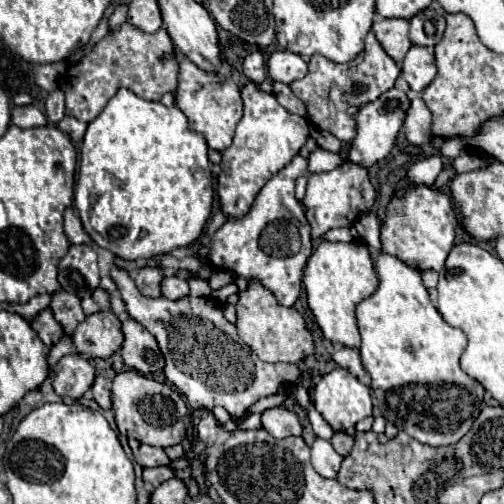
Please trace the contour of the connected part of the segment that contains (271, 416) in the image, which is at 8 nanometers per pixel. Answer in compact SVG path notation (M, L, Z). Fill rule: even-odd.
M284 406L264 410L262 412L262 428L268 430L276 438L288 438L288 436L302 434L302 424L300 424L298 416Z

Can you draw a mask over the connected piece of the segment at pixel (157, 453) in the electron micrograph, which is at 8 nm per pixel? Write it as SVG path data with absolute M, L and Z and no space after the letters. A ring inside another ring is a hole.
M140 444L138 454L134 456L134 460L136 460L142 468L170 464L170 458L166 456L166 452L164 452L162 448L154 448L154 446L148 446L148 444Z

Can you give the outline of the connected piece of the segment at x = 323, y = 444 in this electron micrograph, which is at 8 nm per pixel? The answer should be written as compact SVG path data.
M316 438L312 444L312 466L324 478L336 478L342 456L332 448L328 440Z

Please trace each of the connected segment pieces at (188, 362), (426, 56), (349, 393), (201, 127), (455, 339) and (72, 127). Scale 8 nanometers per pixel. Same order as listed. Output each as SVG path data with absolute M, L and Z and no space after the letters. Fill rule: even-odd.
M112 266L110 268L110 278L116 282L120 294L122 294L122 300L126 304L126 310L128 314L140 322L156 340L158 340L158 346L166 358L166 368L164 368L164 374L166 374L166 382L176 386L178 392L184 396L184 400L188 402L188 406L192 410L202 410L202 408L208 408L212 410L214 406L222 406L230 416L234 418L240 418L242 414L246 414L246 410L260 398L264 396L272 396L278 392L280 384L282 382L296 382L302 372L296 364L268 364L268 362L262 362L242 340L240 336L236 334L236 326L230 324L224 314L222 314L222 308L216 300L212 298L194 298L194 296L186 296L182 300L168 300L164 296L160 298L148 298L148 296L142 296L134 284L134 280L130 278L130 274L118 266Z
M412 46L402 64L402 78L410 84L410 90L422 92L436 76L434 54L426 46Z
M336 368L322 376L322 380L312 390L312 402L314 402L314 408L332 426L334 432L346 432L354 428L360 420L372 416L370 388L364 386L356 376L352 376L348 370L342 370L342 368Z
M174 54L180 64L180 76L178 76L178 90L176 90L176 104L186 114L190 128L196 132L202 132L208 140L208 146L216 152L224 152L234 138L234 128L242 116L242 98L238 88L240 74L226 62L222 62L218 72L204 72L198 66L194 66L184 54Z
M366 212L364 216L360 216L354 228L358 230L360 238L370 246L370 250L376 252L374 268L380 276L378 290L356 306L356 320L358 320L358 328L362 336L360 356L362 356L362 364L366 372L372 378L372 390L374 390L378 408L388 422L408 432L418 442L434 446L434 448L450 446L458 442L470 430L472 422L476 420L480 412L482 396L484 396L484 388L466 372L462 372L458 364L466 348L466 336L462 330L452 328L442 320L442 316L438 314L438 310L428 298L428 290L422 284L420 272L414 268L408 268L402 260L382 252L380 224L374 212ZM462 404L464 404L464 414L460 414L458 410Z
M64 116L64 118L60 120L58 128L60 128L64 134L68 134L68 136L70 136L70 138L78 144L78 142L82 142L82 138L84 138L84 132L86 132L86 122L76 120L74 116Z

